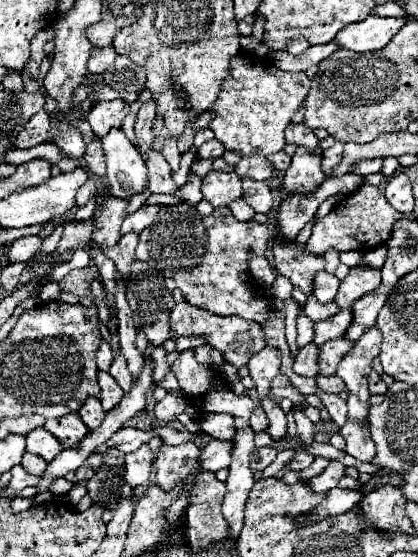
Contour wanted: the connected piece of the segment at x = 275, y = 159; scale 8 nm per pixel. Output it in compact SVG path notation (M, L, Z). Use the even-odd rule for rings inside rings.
M285 151L271 153L271 155L267 155L267 159L269 159L271 165L273 165L275 169L279 169L279 171L285 171L285 169L289 167L289 161L291 161L291 157L289 157Z

